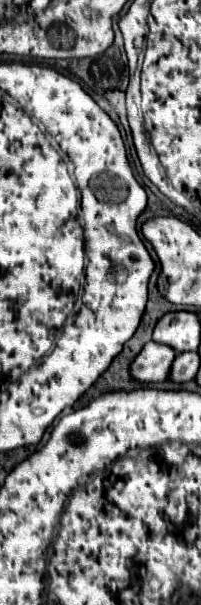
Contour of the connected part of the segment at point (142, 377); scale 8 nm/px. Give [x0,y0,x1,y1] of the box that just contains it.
[130,343,176,383]

